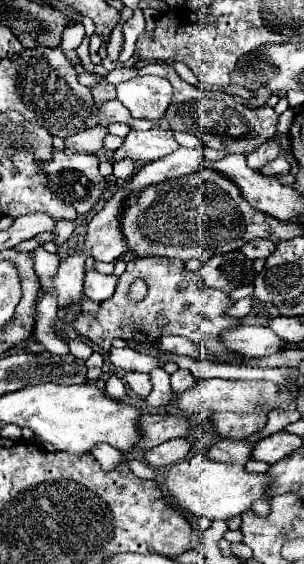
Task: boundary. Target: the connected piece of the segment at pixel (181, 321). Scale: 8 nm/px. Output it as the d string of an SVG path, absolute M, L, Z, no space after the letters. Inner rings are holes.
M136 258L128 262L126 272L118 278L118 286L114 296L100 304L100 310L94 316L80 314L74 322L74 328L78 334L82 334L88 340L94 340L102 350L110 350L112 338L132 340L132 342L156 342L160 336L166 334L178 334L190 338L198 346L214 346L212 354L222 356L230 354L228 350L222 350L222 344L218 342L218 334L222 330L236 326L238 322L232 318L226 318L226 310L230 308L228 296L218 290L208 290L202 286L198 272L186 272L182 260L168 260L168 258ZM142 278L148 286L148 296L132 304L126 294L132 280Z

